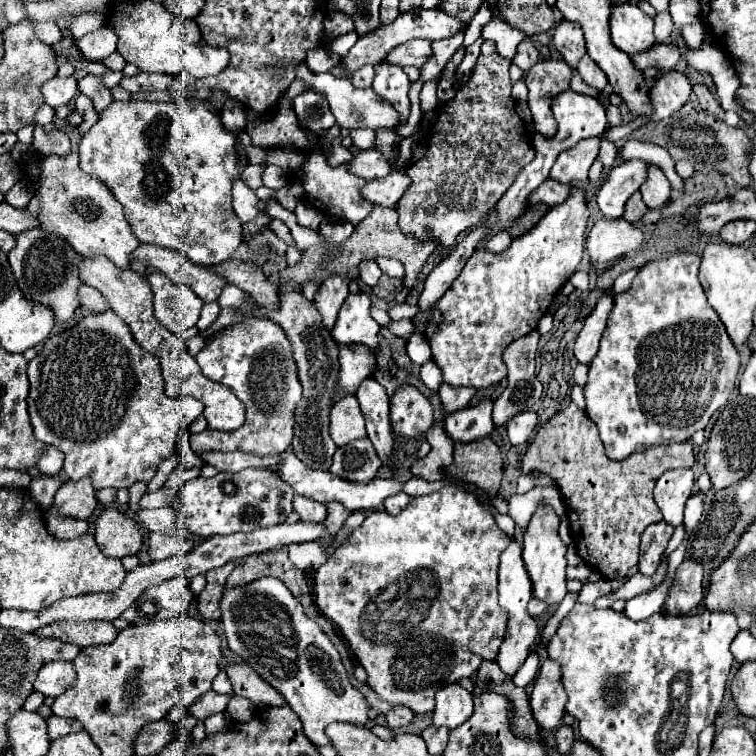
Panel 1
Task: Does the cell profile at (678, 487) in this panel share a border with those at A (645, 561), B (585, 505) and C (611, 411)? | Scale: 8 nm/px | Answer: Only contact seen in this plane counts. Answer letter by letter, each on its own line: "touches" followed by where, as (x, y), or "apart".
A: touches (668, 523)
B: touches (655, 484)
C: apart

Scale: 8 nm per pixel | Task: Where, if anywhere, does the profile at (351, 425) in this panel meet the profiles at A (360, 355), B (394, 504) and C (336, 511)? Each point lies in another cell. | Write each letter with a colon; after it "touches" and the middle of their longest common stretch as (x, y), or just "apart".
A: touches (343, 394)
B: apart
C: apart

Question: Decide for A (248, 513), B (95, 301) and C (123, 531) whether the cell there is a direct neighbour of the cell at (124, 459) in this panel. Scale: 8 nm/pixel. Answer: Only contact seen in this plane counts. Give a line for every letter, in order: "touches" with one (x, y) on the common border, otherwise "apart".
A: apart
B: touches (101, 312)
C: apart

